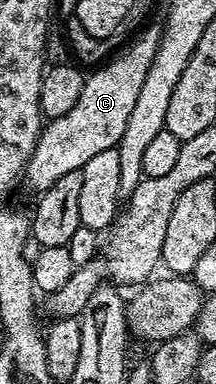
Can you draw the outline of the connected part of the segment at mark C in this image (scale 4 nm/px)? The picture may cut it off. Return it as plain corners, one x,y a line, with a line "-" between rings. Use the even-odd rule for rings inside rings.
160,27
149,28
134,44
127,45
122,52
120,49
108,62
94,67
90,71
93,73
85,76
82,94
75,106
42,127
41,137
37,139
23,177
24,183
34,188
34,193
47,191
59,182
59,178
63,178
63,174
71,174
71,170
81,170
90,158
99,154
99,150
111,150
117,146
119,138
123,138
127,117
139,98
139,90
143,90
147,70
151,70
161,34

